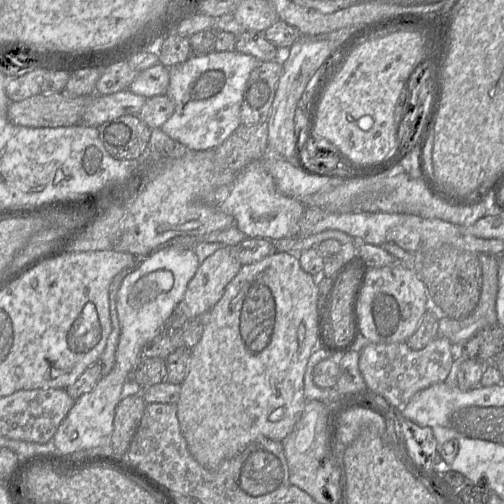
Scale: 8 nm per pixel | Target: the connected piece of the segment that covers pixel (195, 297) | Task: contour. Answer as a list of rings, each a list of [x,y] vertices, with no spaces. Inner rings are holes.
[[[222,246],[208,256],[198,267],[194,277],[189,281],[184,297],[179,304],[179,311],[190,320],[203,315],[214,307],[223,295],[226,285],[237,275],[242,265],[231,255],[227,246]]]

